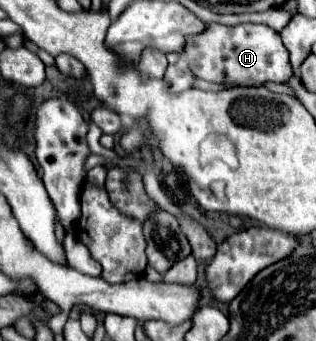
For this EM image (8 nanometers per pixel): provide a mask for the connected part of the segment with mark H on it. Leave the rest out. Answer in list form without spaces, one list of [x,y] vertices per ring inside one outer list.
[[[211,23],[201,35],[189,39],[185,57],[193,75],[205,81],[227,81],[231,85],[263,85],[267,81],[285,83],[293,71],[289,65],[289,53],[281,41],[279,31],[267,25],[243,23],[235,27],[225,27]]]

